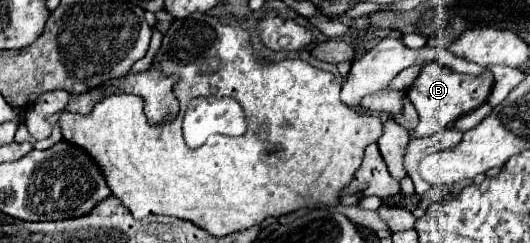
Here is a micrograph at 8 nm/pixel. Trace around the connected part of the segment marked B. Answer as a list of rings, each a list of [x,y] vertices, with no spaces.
[[[432,62],[428,66],[422,68],[420,76],[414,80],[414,84],[408,88],[408,98],[414,104],[420,122],[414,128],[412,136],[414,138],[424,138],[424,136],[432,136],[440,130],[444,130],[446,126],[454,124],[460,116],[472,112],[474,108],[482,106],[490,94],[490,88],[494,84],[494,76],[490,72],[484,72],[480,76],[472,76],[472,74],[458,74],[448,66],[442,66],[438,62]]]

